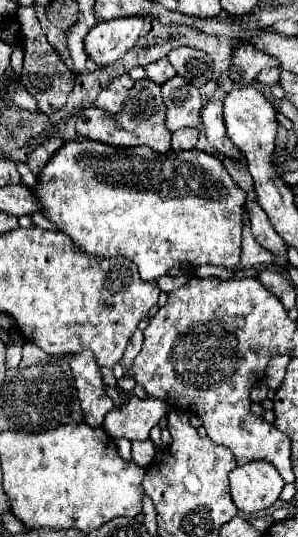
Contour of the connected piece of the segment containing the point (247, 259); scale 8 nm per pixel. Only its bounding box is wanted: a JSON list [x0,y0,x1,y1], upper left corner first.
[235,209,273,271]

